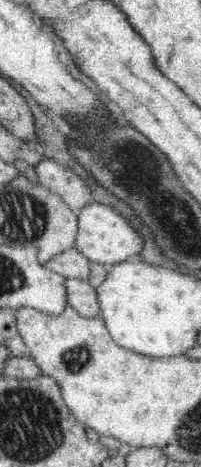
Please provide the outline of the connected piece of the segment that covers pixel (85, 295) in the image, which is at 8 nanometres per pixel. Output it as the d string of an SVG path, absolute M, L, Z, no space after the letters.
M66 279L66 299L78 315L85 318L100 316L96 290L84 279Z

